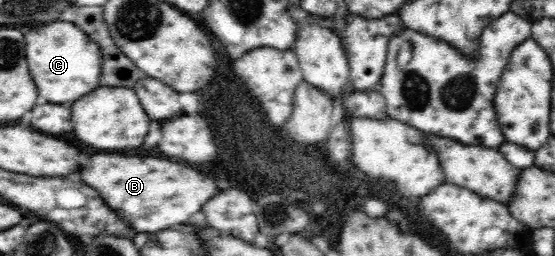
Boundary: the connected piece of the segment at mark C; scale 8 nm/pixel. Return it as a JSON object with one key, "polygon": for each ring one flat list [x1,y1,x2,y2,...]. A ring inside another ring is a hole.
{"polygon":[[51,23,39,27,39,31,29,31,25,35,27,39,27,61,29,61,29,71,31,77,37,85,39,91,39,103,65,103,65,101,77,101,79,97,87,95,89,91,99,87,99,77,101,77,101,51,99,45,91,43,89,37,73,23]]}

